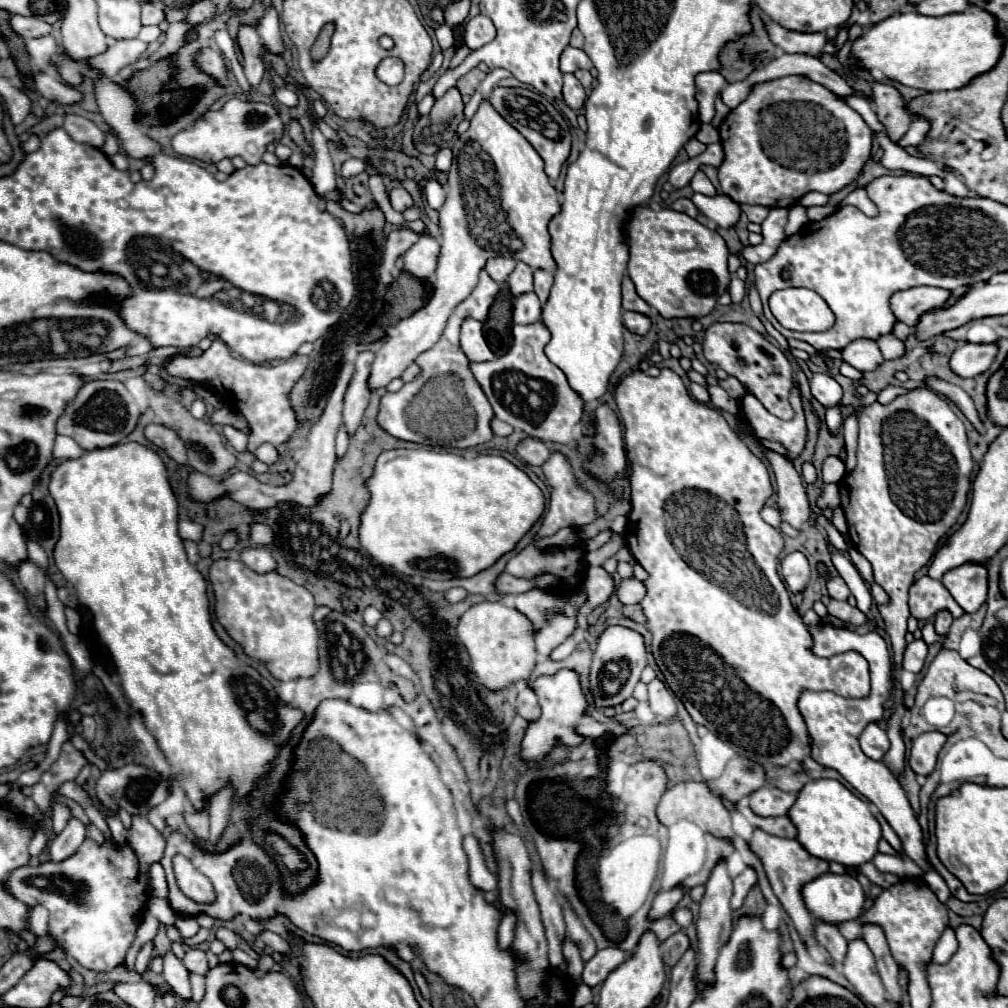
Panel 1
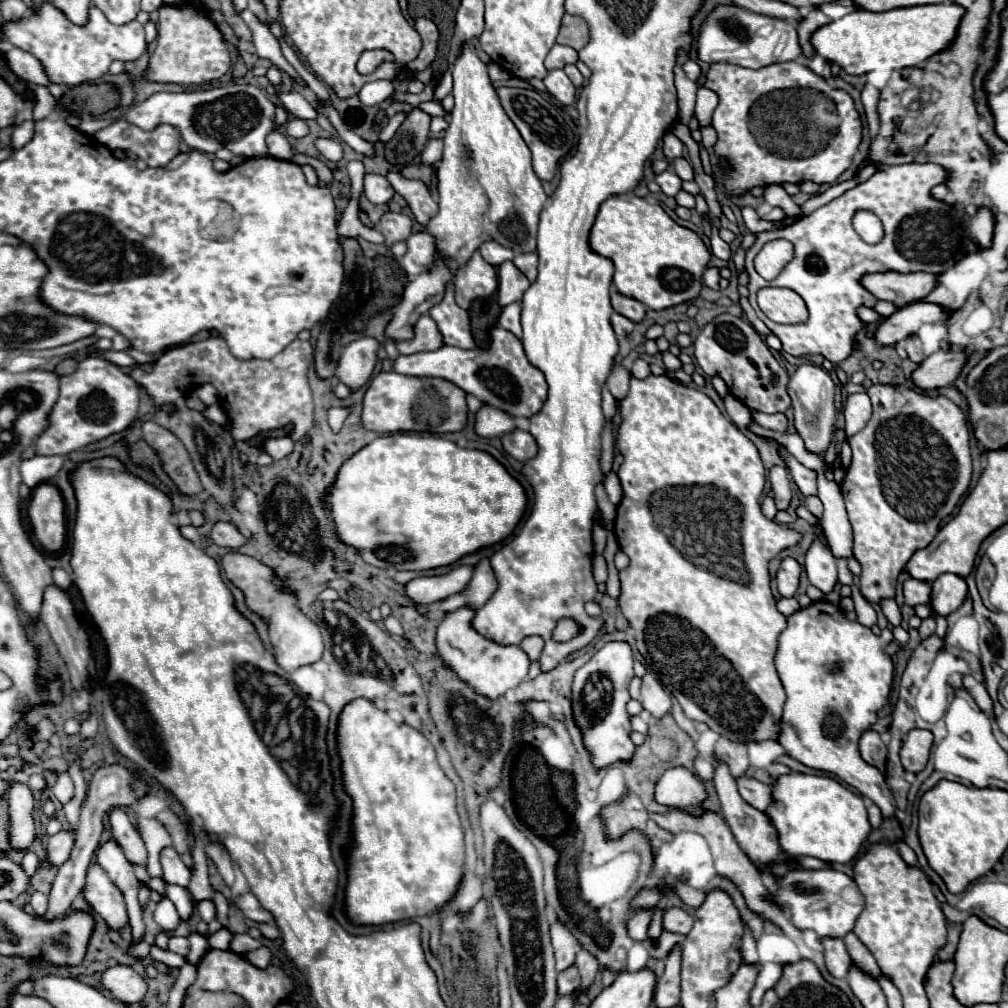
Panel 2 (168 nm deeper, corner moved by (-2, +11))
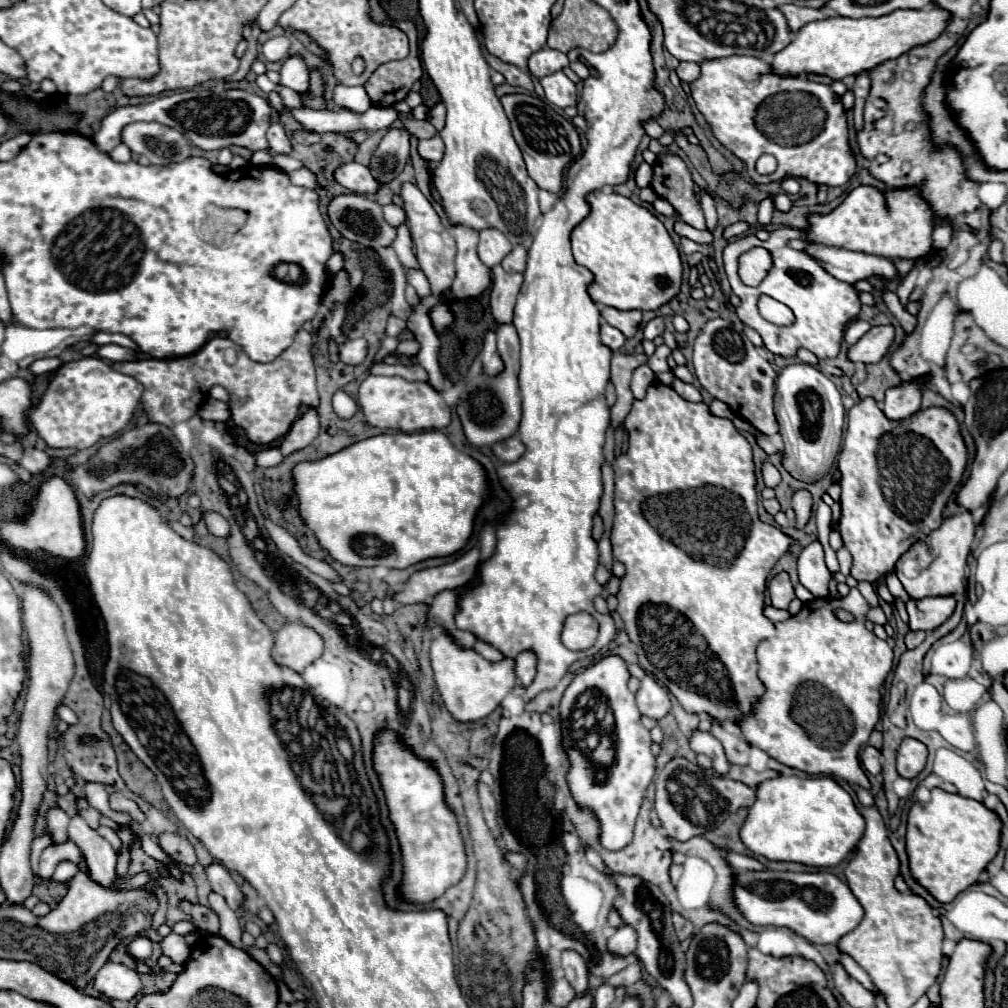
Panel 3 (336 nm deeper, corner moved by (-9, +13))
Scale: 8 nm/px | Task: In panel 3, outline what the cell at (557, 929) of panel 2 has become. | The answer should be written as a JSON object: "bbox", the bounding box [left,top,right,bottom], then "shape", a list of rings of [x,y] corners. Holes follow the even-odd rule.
{"bbox":[563,952,589,996],"shape":[[[563,952],[563,968],[565,968],[565,978],[573,986],[575,994],[581,996],[589,988],[589,972],[585,966],[585,960],[577,952]]]}

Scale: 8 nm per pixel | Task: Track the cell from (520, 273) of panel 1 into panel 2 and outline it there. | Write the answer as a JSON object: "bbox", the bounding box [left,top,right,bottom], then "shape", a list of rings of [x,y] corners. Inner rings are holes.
{"bbox":[498,262,530,306],"shape":[[[514,262],[500,264],[498,278],[500,278],[500,286],[498,286],[500,306],[522,300],[526,288],[530,288],[530,280],[526,280],[526,276],[522,276],[522,272],[518,272],[518,268],[514,268]]]}

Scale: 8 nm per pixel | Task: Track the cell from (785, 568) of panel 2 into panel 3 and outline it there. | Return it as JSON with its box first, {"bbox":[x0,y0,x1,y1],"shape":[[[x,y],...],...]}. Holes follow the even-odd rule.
{"bbox":[767,572,795,608],"shape":[[[785,572],[777,574],[769,586],[767,586],[767,592],[771,596],[771,606],[773,608],[787,608],[789,602],[795,598],[795,592],[793,592],[793,586],[791,586],[791,580]]]}

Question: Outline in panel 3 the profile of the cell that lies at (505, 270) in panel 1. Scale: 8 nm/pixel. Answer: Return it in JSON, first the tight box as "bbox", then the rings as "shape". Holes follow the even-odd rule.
{"bbox":[477,228,511,268],"shape":[[[485,228],[479,232],[477,254],[485,266],[491,268],[491,266],[499,264],[503,260],[503,256],[509,254],[509,250],[511,250],[511,242],[497,228]]]}

